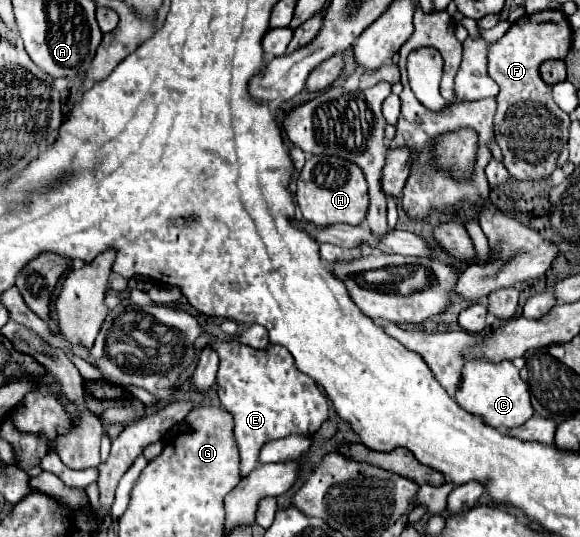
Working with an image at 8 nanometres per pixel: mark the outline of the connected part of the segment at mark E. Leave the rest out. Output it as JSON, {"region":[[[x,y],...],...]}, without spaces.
{"region":[[[235,340],[213,344],[219,354],[219,400],[235,418],[235,438],[241,450],[241,476],[247,476],[259,464],[259,450],[271,440],[291,434],[313,436],[327,420],[329,402],[313,378],[299,374],[287,348],[269,344],[265,350],[239,346]]]}

